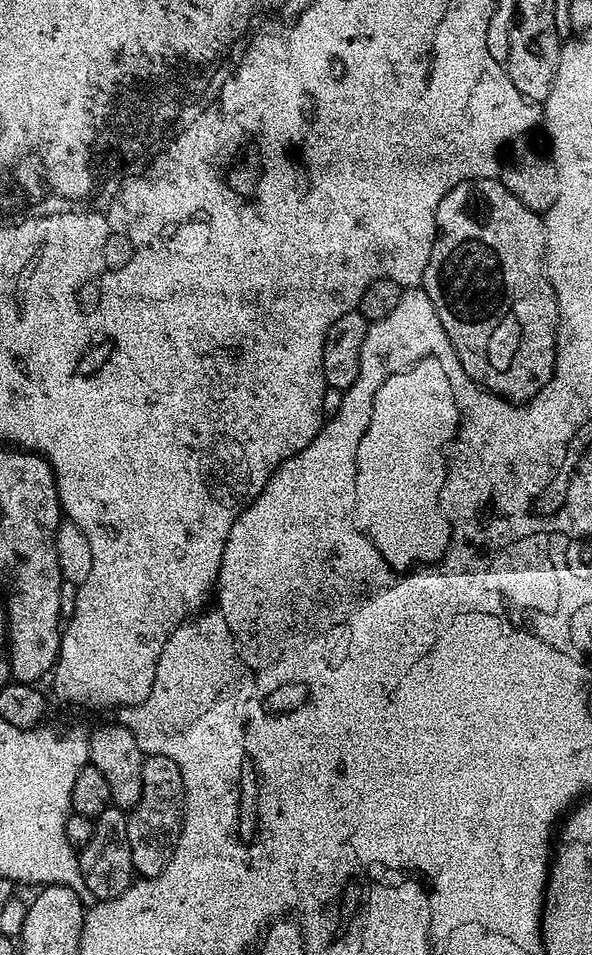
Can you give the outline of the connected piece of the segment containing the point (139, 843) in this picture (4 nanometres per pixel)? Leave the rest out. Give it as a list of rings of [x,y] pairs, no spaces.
[[[145,756],[142,766],[142,798],[127,813],[132,867],[141,877],[157,876],[166,870],[180,837],[184,821],[184,783],[178,762],[165,756]]]

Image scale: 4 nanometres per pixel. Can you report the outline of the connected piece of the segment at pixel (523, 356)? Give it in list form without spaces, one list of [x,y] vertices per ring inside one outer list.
[[[499,179],[490,180],[467,180],[458,186],[454,186],[438,202],[438,214],[436,215],[436,241],[430,250],[430,262],[426,262],[426,270],[422,287],[425,294],[434,302],[434,310],[458,354],[458,362],[462,362],[462,370],[474,383],[493,392],[495,396],[500,396],[504,400],[513,402],[527,402],[533,400],[539,392],[550,382],[552,371],[556,365],[556,324],[560,320],[558,306],[556,305],[556,295],[550,285],[546,275],[546,249],[544,246],[544,221],[541,213],[531,212],[506,186],[501,184]]]

